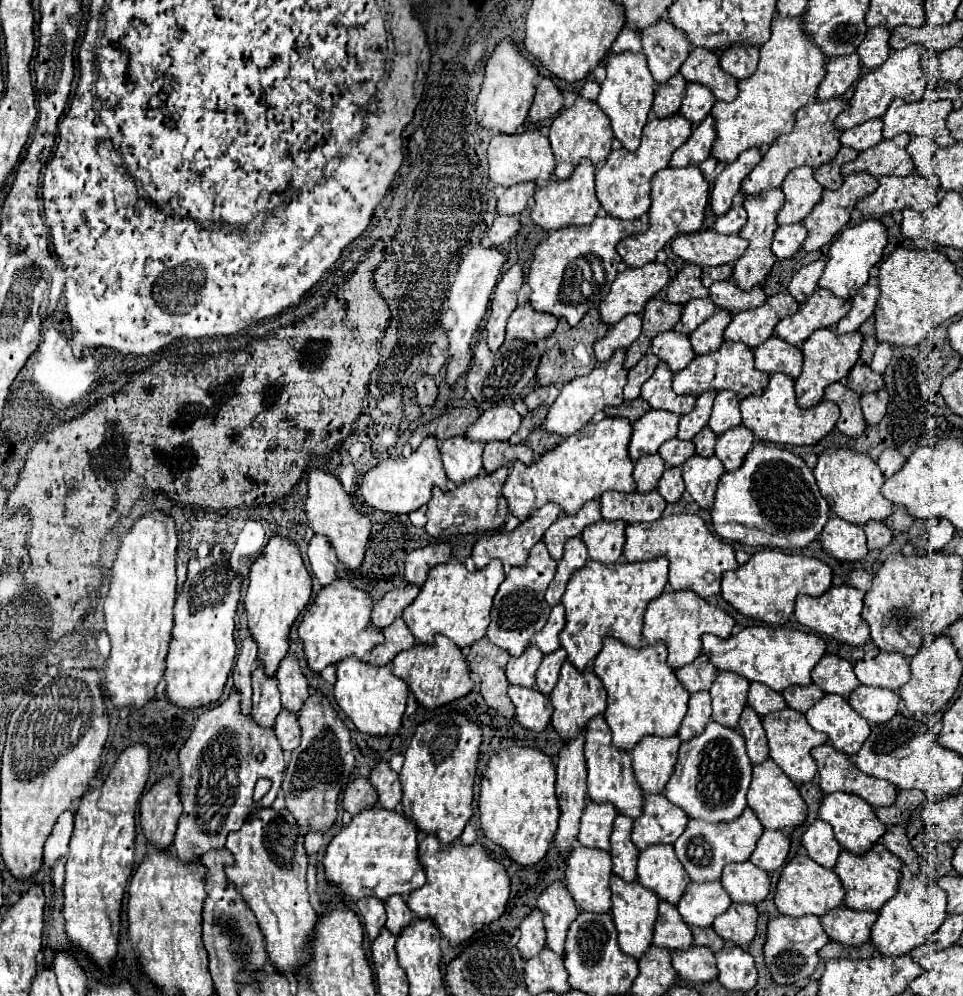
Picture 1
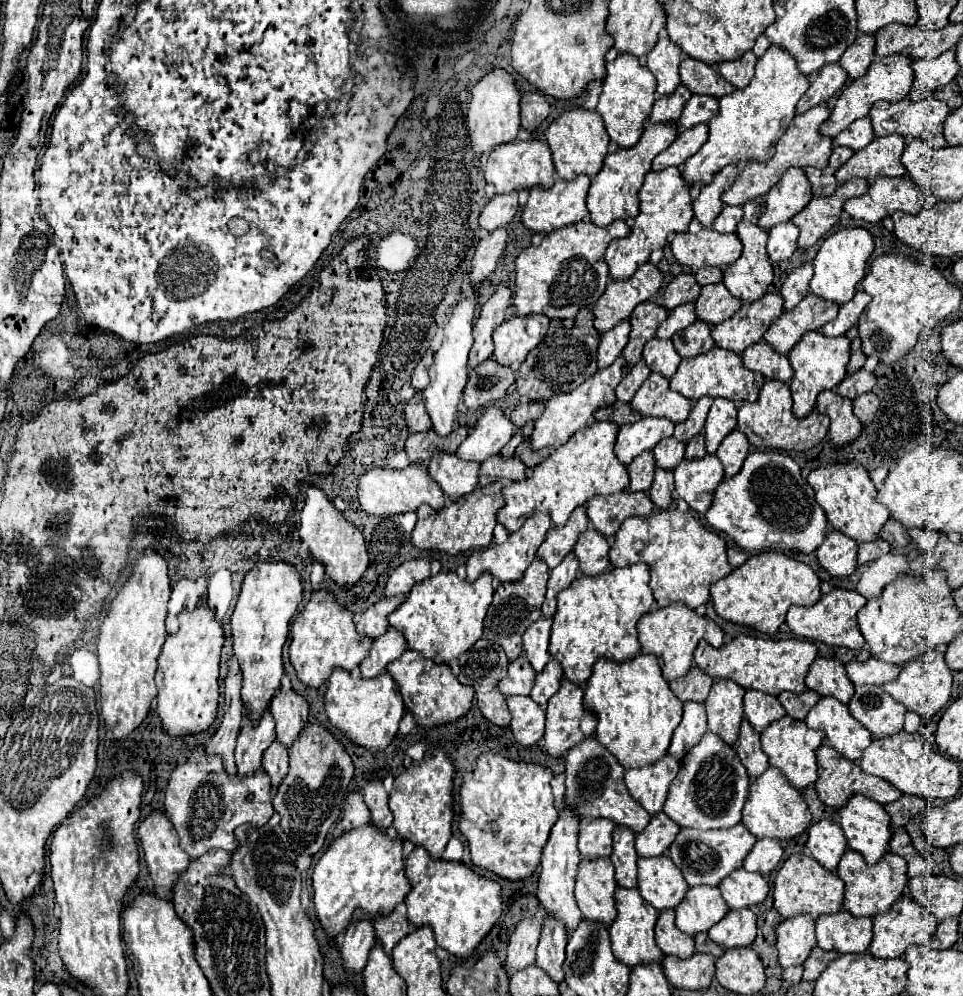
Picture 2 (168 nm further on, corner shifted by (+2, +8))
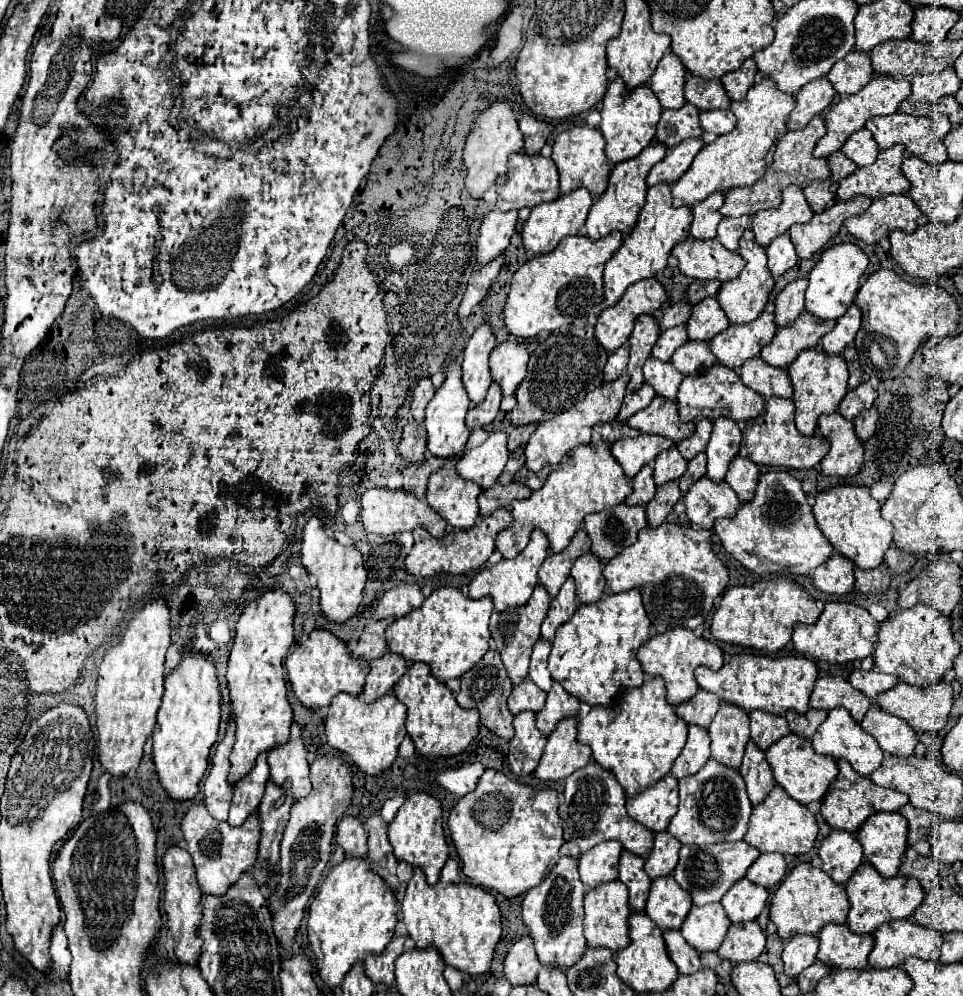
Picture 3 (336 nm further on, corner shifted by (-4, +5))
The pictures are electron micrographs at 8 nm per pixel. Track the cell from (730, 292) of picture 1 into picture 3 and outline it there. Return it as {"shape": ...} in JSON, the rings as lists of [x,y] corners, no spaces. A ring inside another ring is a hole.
{"shape":[[[706,298],[692,308],[692,316],[686,322],[686,332],[690,340],[710,342],[716,334],[726,330],[728,324],[730,322],[720,304],[714,298]]]}

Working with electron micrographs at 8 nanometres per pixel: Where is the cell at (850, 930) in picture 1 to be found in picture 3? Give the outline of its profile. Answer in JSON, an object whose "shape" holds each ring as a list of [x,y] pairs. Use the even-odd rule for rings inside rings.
{"shape":[[[826,924],[818,932],[820,948],[818,948],[818,960],[830,966],[832,970],[864,970],[868,966],[868,954],[874,948],[874,938],[872,936],[860,936],[852,934],[848,926],[844,924]]]}

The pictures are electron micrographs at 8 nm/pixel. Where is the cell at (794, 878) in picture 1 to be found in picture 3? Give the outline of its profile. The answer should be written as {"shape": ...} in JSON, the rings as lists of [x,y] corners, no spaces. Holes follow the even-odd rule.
{"shape":[[[804,862],[804,864],[798,864],[786,876],[786,880],[778,886],[778,890],[774,892],[774,898],[770,902],[768,916],[774,922],[778,936],[784,940],[790,940],[792,936],[798,936],[798,934],[816,936],[820,932],[820,928],[828,922],[846,924],[848,910],[850,910],[850,902],[848,902],[848,894],[844,890],[844,886],[840,886],[832,878],[828,878],[828,874],[822,868],[818,868],[810,862]]]}

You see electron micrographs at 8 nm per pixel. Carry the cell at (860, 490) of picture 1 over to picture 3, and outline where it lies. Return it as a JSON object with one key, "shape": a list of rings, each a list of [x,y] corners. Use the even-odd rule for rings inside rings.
{"shape":[[[836,486],[816,496],[812,512],[820,532],[840,556],[848,558],[862,570],[872,570],[882,564],[886,550],[892,546],[892,524],[880,516],[880,504],[870,496],[868,488]]]}

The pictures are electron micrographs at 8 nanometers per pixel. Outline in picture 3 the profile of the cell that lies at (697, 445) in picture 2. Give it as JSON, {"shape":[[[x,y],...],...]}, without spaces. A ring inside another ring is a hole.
{"shape":[[[700,452],[700,456],[696,456],[694,460],[688,462],[688,470],[678,480],[678,486],[680,486],[682,496],[688,492],[688,488],[692,486],[692,482],[700,480],[704,474],[706,474],[706,454]]]}

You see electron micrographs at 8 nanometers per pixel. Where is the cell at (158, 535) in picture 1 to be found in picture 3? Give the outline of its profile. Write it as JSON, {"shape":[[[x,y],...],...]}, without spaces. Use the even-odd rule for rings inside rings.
{"shape":[[[152,600],[134,612],[118,646],[108,648],[96,684],[96,734],[102,770],[122,778],[142,760],[142,748],[154,730],[164,694],[164,656],[170,646],[170,612],[164,600]]]}

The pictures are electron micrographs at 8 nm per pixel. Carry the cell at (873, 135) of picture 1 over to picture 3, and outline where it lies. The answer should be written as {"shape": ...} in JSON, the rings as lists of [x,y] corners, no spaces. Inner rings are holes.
{"shape":[[[862,128],[858,130],[856,134],[852,134],[846,142],[844,142],[844,148],[842,152],[856,164],[856,166],[868,166],[876,160],[878,156],[878,146],[874,144],[874,138],[872,134]]]}

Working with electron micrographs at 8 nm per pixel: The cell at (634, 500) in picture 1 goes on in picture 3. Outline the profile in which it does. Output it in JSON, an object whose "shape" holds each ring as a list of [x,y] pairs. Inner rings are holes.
{"shape":[[[618,504],[608,512],[594,512],[584,518],[584,532],[592,542],[590,552],[602,564],[634,544],[638,532],[646,526],[648,524],[642,506]]]}

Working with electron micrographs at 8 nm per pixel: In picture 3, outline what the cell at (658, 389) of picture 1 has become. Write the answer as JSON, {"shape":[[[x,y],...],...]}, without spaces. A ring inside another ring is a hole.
{"shape":[[[656,396],[648,408],[644,408],[644,410],[636,412],[632,418],[628,418],[626,424],[644,434],[664,436],[664,438],[672,440],[674,446],[694,434],[694,424],[680,424],[680,416],[676,412],[676,402],[660,400],[660,396]]]}

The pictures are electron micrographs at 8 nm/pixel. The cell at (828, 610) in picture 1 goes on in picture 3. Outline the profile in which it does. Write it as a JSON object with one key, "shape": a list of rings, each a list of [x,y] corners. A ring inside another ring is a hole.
{"shape":[[[828,602],[816,620],[816,624],[796,624],[792,632],[794,650],[806,658],[824,660],[828,664],[846,664],[852,660],[862,660],[874,654],[878,642],[878,622],[868,614],[868,610],[848,604],[848,602]]]}

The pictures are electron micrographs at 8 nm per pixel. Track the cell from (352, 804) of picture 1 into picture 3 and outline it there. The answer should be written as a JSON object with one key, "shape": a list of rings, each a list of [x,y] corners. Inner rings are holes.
{"shape":[[[346,816],[340,824],[338,824],[338,832],[336,832],[336,846],[340,846],[346,854],[346,858],[354,856],[354,858],[364,858],[366,856],[366,830],[362,826],[362,822],[354,816]]]}

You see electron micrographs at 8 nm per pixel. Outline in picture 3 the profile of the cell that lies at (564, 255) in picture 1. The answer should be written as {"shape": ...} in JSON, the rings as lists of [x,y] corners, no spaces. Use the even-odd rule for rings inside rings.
{"shape":[[[612,232],[600,240],[588,240],[586,236],[572,236],[562,240],[548,256],[536,256],[516,270],[510,280],[508,298],[504,304],[504,322],[512,336],[530,338],[542,330],[554,332],[572,324],[576,318],[600,304],[602,300],[602,272],[604,264],[620,248],[622,234]]]}

